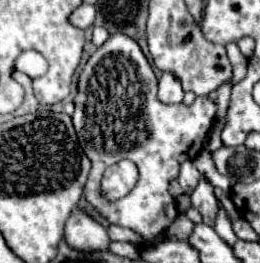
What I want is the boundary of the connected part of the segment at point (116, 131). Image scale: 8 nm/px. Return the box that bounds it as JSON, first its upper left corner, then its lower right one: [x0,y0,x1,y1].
[73,33,217,245]

